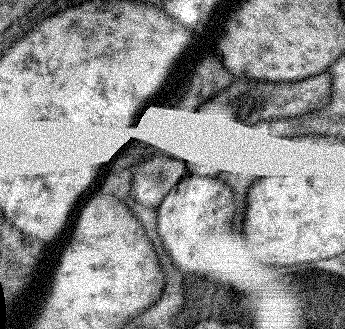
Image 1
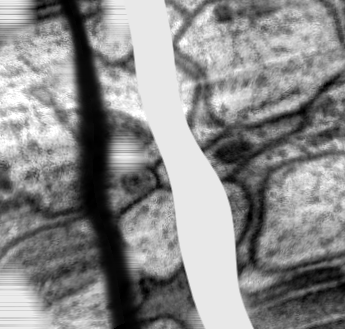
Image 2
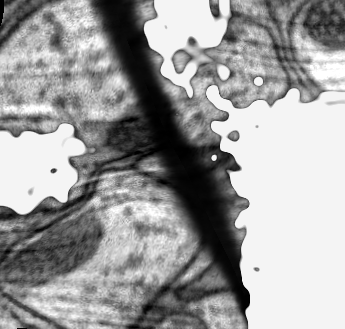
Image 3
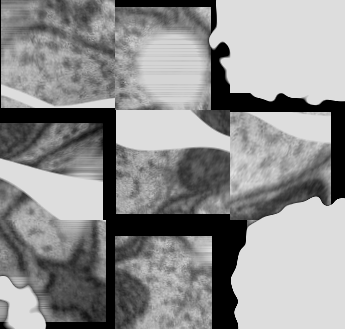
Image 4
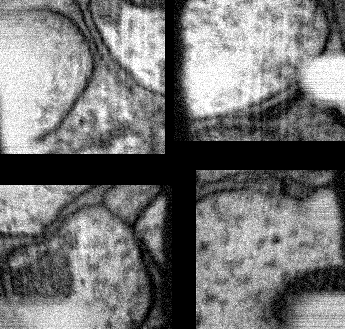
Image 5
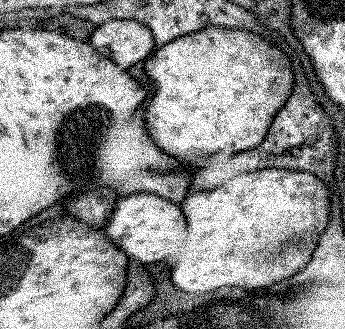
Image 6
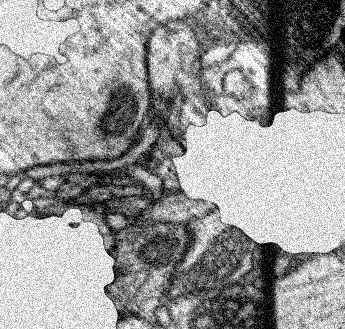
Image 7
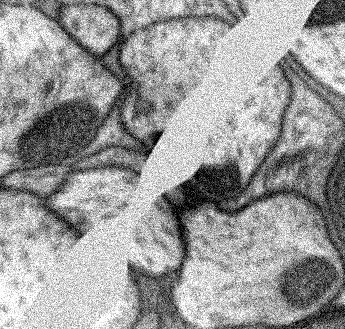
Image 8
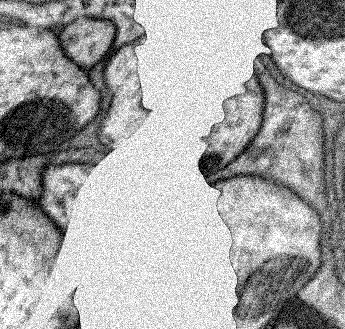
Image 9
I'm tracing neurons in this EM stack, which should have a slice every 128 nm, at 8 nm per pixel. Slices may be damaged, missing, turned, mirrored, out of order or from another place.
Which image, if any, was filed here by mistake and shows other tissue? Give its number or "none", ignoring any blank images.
7

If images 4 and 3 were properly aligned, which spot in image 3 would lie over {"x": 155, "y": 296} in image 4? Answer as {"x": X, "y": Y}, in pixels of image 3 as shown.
{"x": 94, "y": 238}

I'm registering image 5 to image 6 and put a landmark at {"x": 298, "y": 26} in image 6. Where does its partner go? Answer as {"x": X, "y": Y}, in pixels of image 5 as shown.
{"x": 80, "y": 12}

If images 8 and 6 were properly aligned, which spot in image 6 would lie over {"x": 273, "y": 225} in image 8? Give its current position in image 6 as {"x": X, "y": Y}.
{"x": 255, "y": 198}

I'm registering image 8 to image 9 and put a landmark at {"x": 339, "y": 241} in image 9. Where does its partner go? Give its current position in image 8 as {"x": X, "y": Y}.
{"x": 336, "y": 240}

